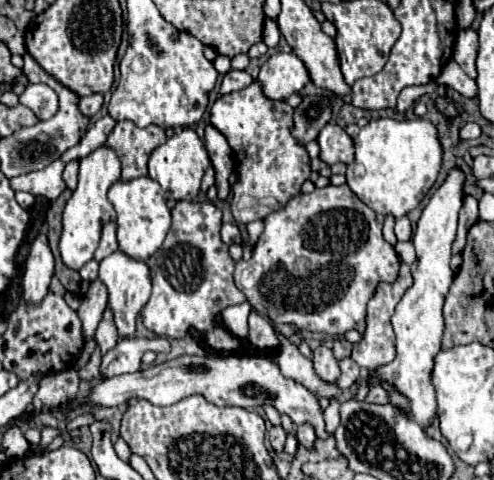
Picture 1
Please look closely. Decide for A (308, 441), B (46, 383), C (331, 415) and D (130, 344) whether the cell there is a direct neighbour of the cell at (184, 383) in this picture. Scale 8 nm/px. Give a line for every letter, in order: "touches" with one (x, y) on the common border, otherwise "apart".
A: touches (308, 426)
B: touches (64, 403)
C: touches (325, 422)
D: touches (121, 373)

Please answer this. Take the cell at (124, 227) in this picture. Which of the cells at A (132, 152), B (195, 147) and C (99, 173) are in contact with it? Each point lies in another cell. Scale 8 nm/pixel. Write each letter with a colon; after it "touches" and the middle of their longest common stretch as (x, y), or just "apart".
A: touches (134, 177)
B: touches (159, 185)
C: touches (109, 199)

